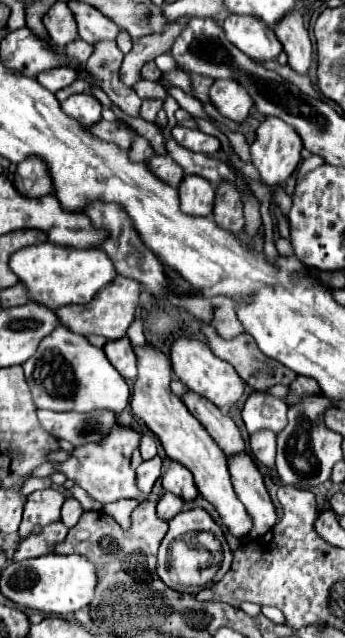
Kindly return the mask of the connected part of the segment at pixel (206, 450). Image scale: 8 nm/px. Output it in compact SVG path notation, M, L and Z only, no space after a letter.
M149 343L141 349L135 349L137 353L137 381L133 385L133 399L131 409L135 415L139 415L145 425L157 435L161 441L165 453L169 459L175 459L183 463L195 477L195 485L203 499L207 499L223 519L225 527L235 535L237 539L243 539L251 533L253 521L245 513L245 505L239 503L239 497L235 495L231 475L227 471L227 459L225 453L219 449L219 445L211 439L207 429L189 413L189 409L183 405L183 401L171 393L169 381L171 381L171 363L163 353L153 349Z

